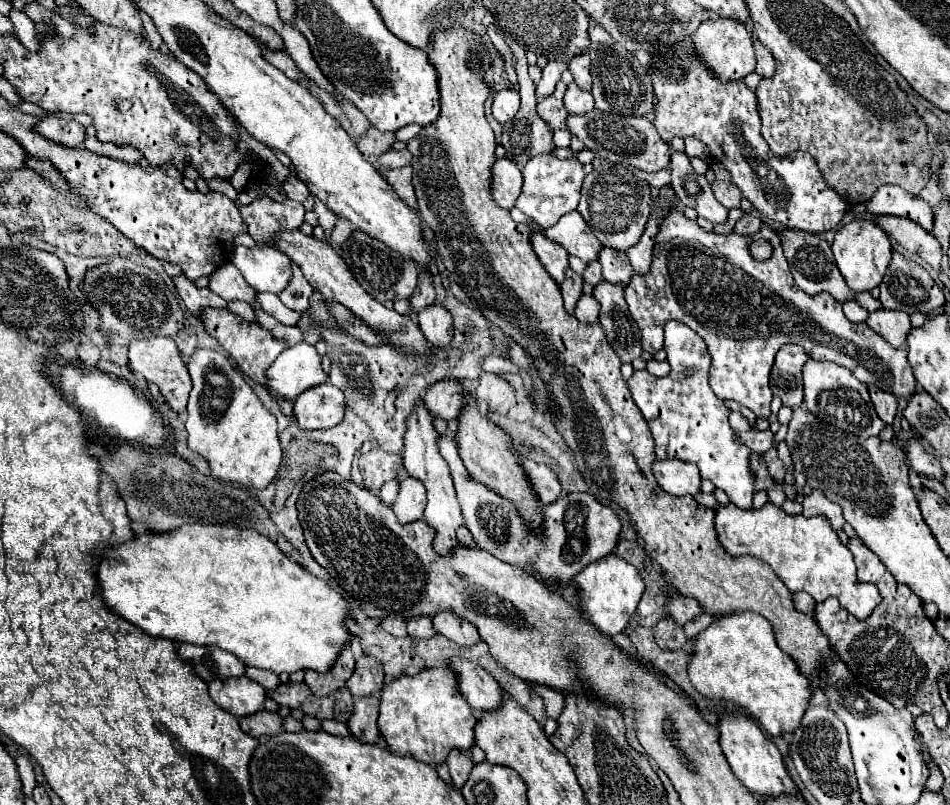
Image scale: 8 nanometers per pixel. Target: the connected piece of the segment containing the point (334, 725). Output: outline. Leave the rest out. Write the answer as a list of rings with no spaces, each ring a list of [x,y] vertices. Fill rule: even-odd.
[[[321,721],[321,729],[327,731],[327,733],[333,733],[333,735],[343,735],[343,737],[349,737],[349,729],[345,723],[339,723],[339,721]]]

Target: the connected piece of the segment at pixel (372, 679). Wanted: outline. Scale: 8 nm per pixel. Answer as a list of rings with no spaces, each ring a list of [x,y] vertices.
[[[363,655],[355,663],[355,671],[353,671],[351,679],[347,681],[347,689],[351,691],[353,699],[369,697],[369,695],[375,695],[381,691],[383,679],[385,679],[383,665],[379,665],[379,661],[375,661],[375,657]]]

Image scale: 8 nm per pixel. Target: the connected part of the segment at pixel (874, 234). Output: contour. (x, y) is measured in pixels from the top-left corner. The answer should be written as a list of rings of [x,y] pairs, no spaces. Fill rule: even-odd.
[[[851,221],[851,223],[843,225],[835,233],[835,241],[833,241],[831,249],[833,249],[841,275],[845,277],[847,285],[857,293],[871,291],[873,287],[877,287],[891,261],[891,241],[889,241],[887,233],[871,221]]]

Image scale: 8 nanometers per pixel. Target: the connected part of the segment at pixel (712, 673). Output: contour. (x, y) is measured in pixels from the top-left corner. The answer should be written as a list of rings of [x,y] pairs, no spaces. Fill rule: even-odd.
[[[755,613],[717,617],[695,637],[695,651],[687,671],[701,695],[715,703],[737,705],[771,737],[793,733],[811,699],[809,681],[799,673],[795,661],[777,647],[771,623]]]

